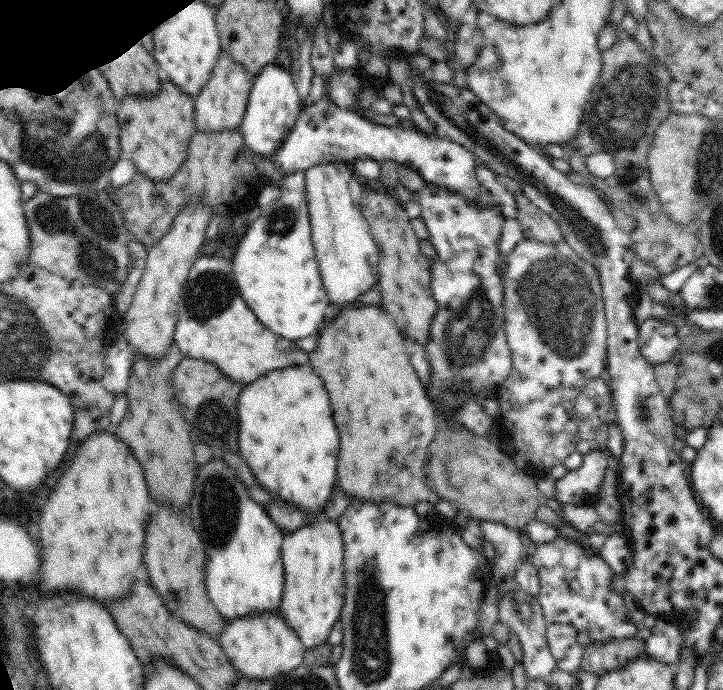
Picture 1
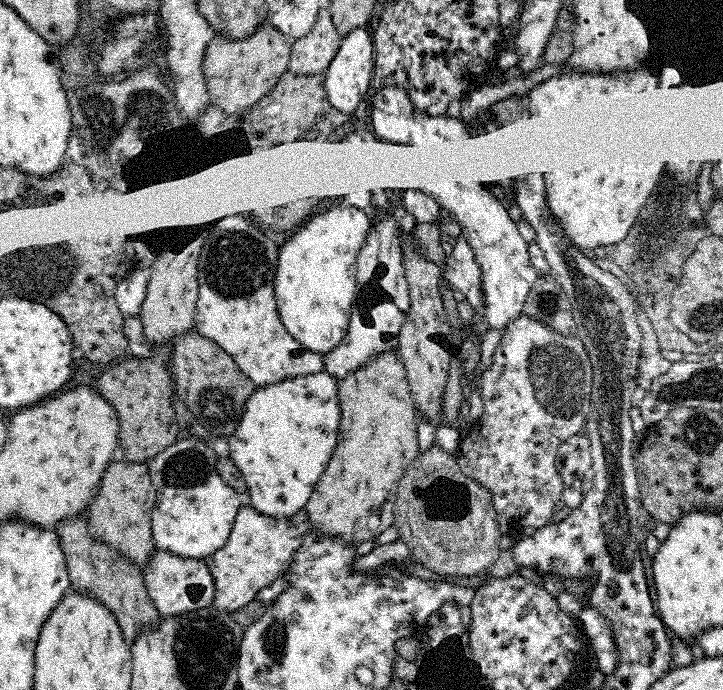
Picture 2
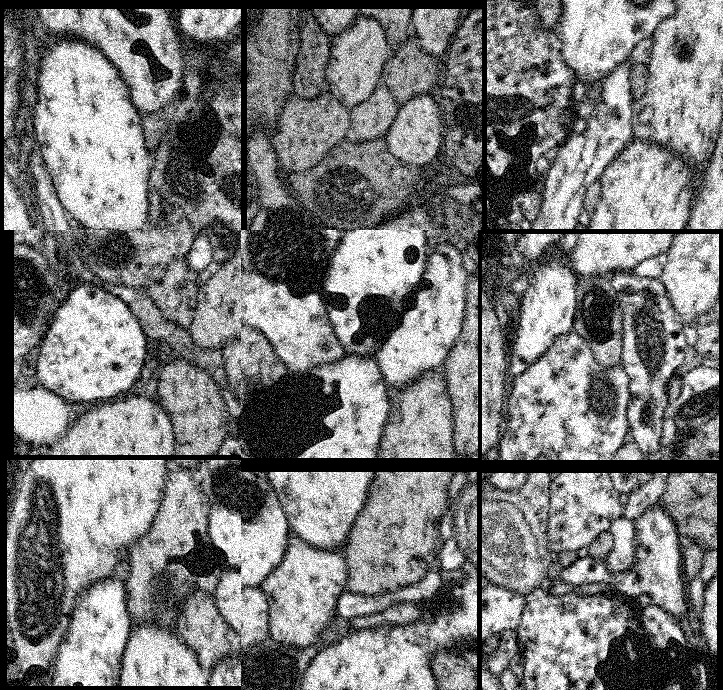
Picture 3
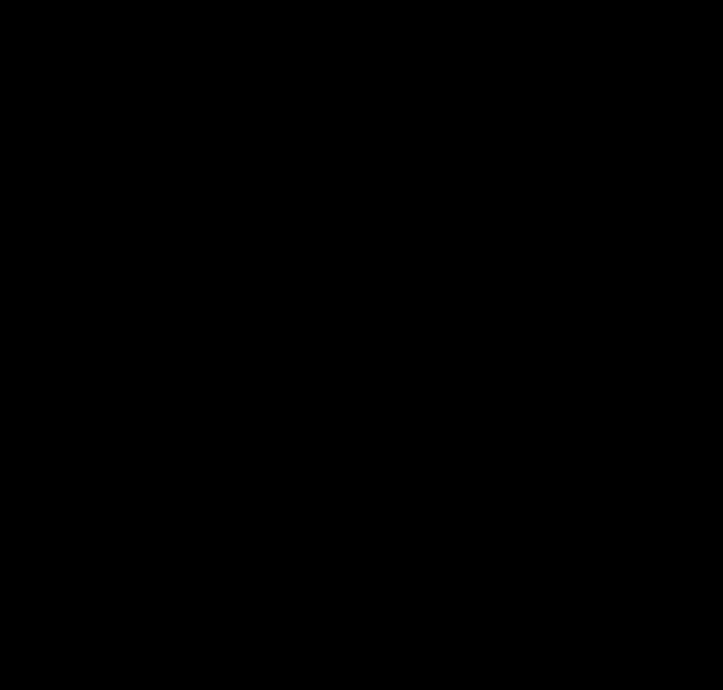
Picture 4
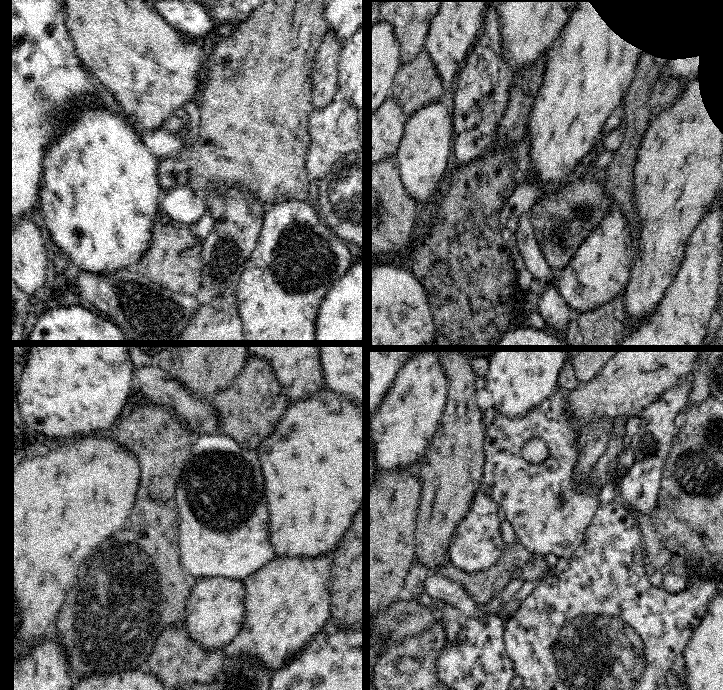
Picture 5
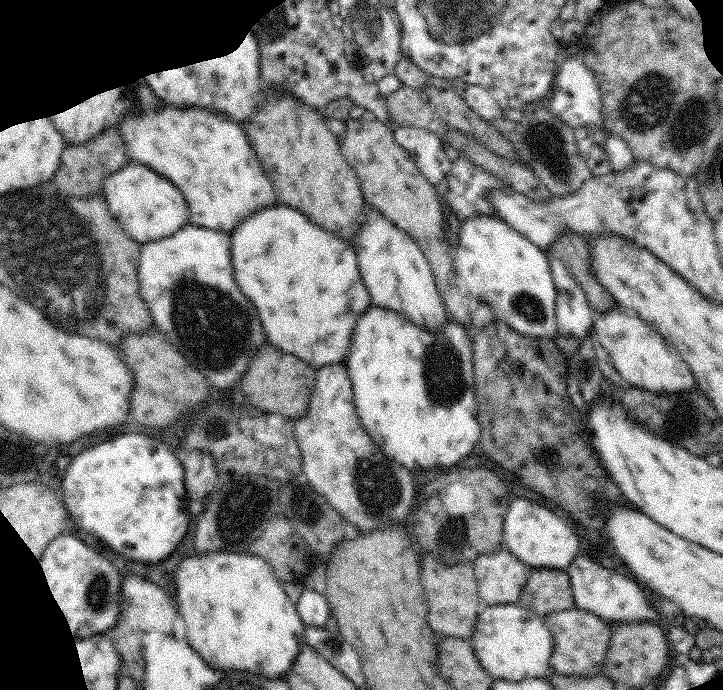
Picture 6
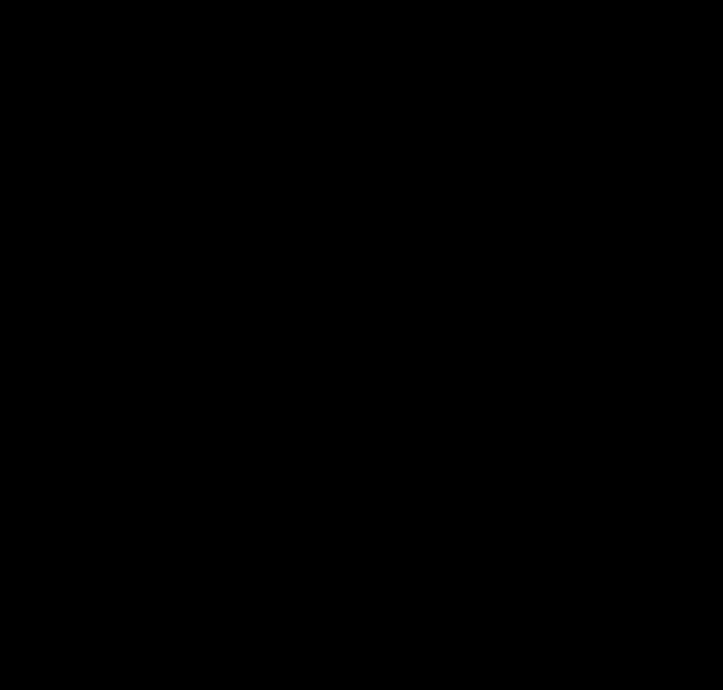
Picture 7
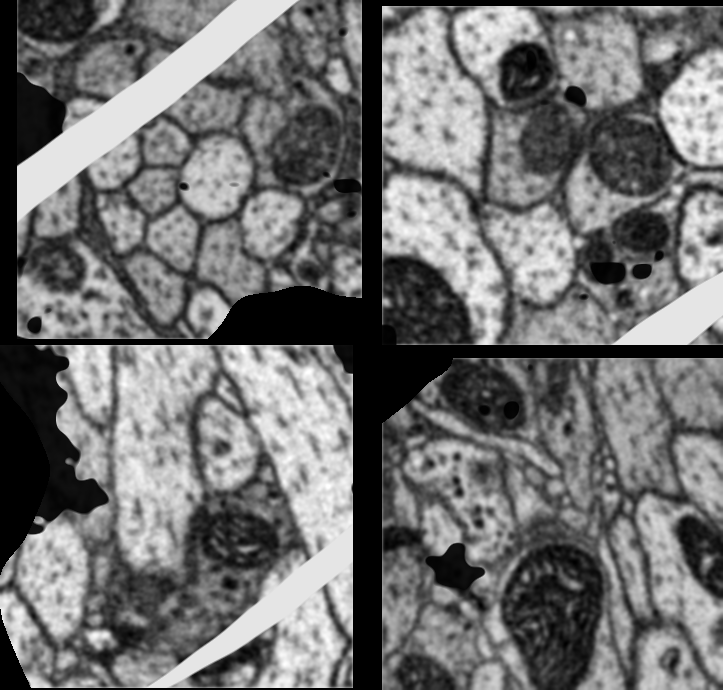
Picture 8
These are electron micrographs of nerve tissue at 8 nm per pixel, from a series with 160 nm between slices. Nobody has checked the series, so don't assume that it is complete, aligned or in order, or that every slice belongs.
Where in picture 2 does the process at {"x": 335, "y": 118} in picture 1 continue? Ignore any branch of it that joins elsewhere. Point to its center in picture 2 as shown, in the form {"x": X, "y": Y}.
{"x": 508, "y": 275}

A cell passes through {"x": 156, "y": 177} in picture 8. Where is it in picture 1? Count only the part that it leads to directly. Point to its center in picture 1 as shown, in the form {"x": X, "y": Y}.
{"x": 250, "y": 29}

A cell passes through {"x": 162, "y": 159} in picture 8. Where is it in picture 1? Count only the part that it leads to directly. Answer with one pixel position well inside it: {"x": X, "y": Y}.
{"x": 223, "y": 101}

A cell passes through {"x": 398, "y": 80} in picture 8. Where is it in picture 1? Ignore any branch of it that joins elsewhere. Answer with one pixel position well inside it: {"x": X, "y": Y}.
{"x": 290, "y": 440}

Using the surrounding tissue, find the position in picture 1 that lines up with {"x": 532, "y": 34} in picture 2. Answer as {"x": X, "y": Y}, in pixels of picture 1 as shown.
{"x": 451, "y": 33}

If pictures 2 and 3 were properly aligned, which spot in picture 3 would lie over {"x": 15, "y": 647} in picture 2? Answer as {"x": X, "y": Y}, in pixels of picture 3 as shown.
{"x": 96, "y": 647}

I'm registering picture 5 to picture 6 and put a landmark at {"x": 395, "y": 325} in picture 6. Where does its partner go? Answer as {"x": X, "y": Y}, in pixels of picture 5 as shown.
{"x": 378, "y": 412}

